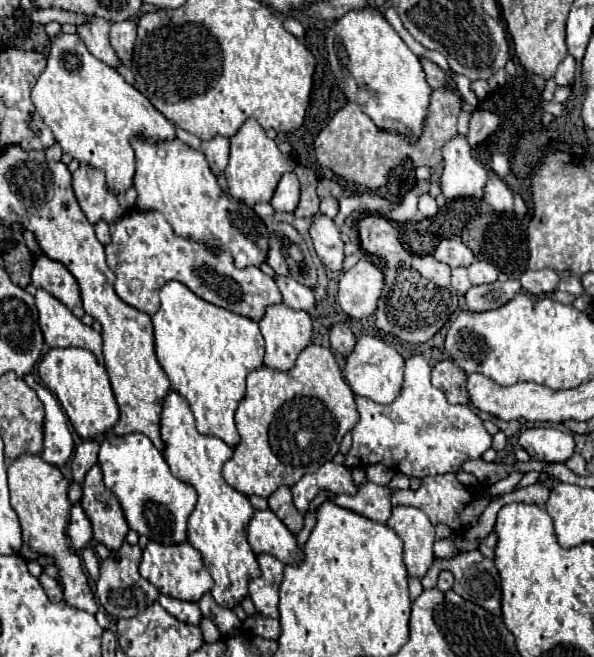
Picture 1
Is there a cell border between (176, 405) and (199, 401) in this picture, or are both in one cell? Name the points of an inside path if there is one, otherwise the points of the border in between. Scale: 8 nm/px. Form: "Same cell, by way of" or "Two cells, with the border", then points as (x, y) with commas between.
Two cells, with the border (171, 387), (188, 401), (190, 410), (194, 414), (198, 432), (208, 436), (216, 436), (216, 438), (220, 438), (220, 440), (226, 442), (233, 449)

